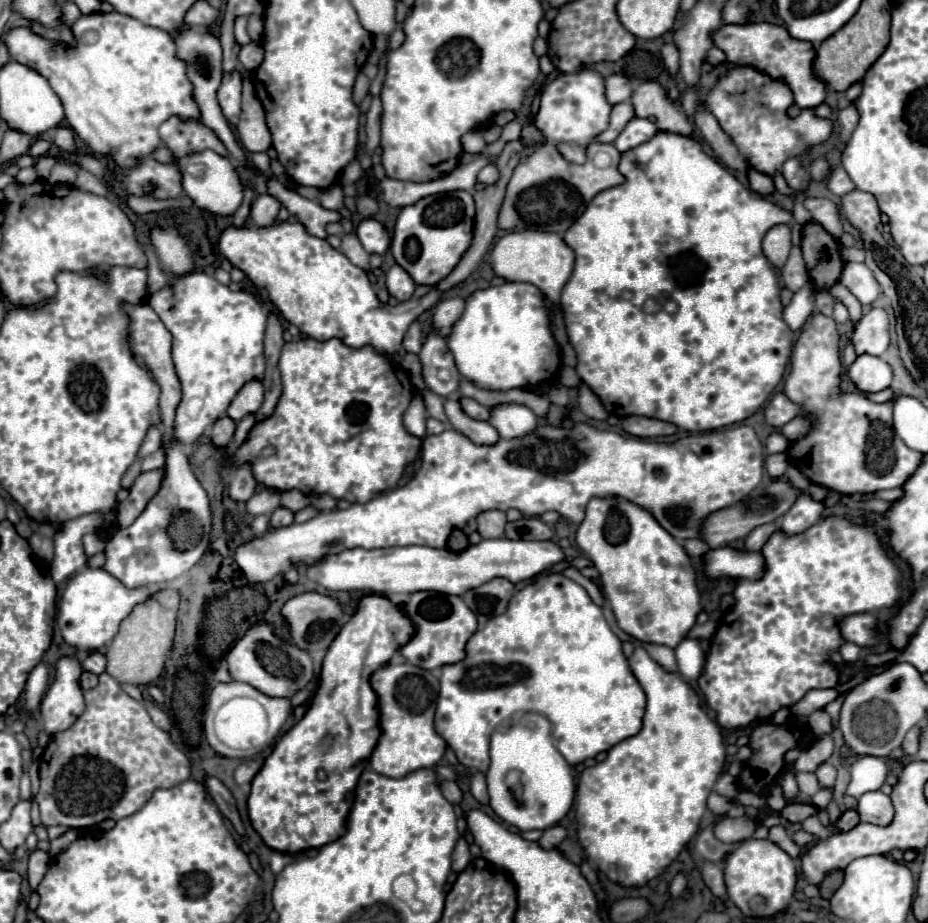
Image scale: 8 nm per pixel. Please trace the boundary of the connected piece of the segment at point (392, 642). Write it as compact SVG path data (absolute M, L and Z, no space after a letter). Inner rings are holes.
M368 594L360 598L358 610L348 624L340 628L340 636L336 636L324 656L320 684L308 700L304 718L278 740L262 770L252 780L248 812L254 830L262 836L266 846L280 852L300 852L324 846L344 832L344 820L348 820L348 812L352 810L352 800L356 796L356 780L368 766L370 754L380 736L378 694L370 686L370 676L388 664L392 654L412 638L412 632L416 632L416 628L412 628L412 620L404 616L404 604L394 604L382 594Z

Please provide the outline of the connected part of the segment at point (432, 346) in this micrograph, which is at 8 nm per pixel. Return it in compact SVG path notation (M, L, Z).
M432 330L424 340L418 356L424 368L426 388L440 396L452 396L458 390L460 372L456 370L450 350L446 348L446 338Z

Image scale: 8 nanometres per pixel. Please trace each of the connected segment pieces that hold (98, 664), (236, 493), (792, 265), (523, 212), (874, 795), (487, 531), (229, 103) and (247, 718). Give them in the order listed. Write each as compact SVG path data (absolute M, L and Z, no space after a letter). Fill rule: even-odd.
M92 652L84 662L82 662L84 670L94 672L94 674L102 674L106 670L106 658L102 652Z
M250 464L242 466L242 468L236 468L234 470L234 478L230 482L230 488L228 488L228 494L232 500L236 502L248 502L250 496L254 494L258 482L254 480L252 476L252 470L250 470Z
M792 246L788 262L782 268L782 280L784 280L786 288L790 288L792 292L798 292L808 282L808 272L806 272L806 266L802 260L800 246Z
M600 142L590 144L586 164L568 162L562 158L562 154L556 150L554 144L542 144L526 158L526 162L516 166L508 182L506 198L500 210L500 218L498 218L500 228L516 230L516 232L544 230L544 232L564 234L598 192L624 182L624 176L618 172L618 162L620 162L620 152L616 150L614 144L600 144ZM598 152L606 152L610 156L610 164L606 168L596 166L594 154Z
M868 792L858 798L858 814L862 822L876 824L876 826L888 826L894 816L892 800L884 792Z
M480 512L476 518L478 522L478 532L482 538L502 538L504 536L504 526L506 526L506 514L504 512Z
M238 70L224 74L222 86L218 90L218 102L226 120L236 126L240 116L240 96L242 96L242 76Z
M244 682L216 684L210 690L206 704L208 704L204 714L206 740L220 756L229 758L252 758L272 745L290 714L288 698L270 698Z

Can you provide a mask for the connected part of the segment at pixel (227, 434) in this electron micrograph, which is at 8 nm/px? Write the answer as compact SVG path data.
M222 416L220 420L216 420L216 424L210 430L212 442L216 446L228 446L228 442L234 436L234 428L236 428L236 422L232 418L228 418L228 416Z

